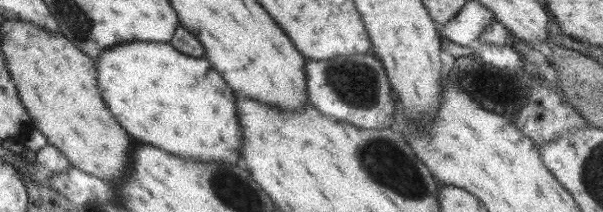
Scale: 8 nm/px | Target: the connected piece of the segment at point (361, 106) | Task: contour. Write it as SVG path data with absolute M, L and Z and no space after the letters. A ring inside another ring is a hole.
M372 53L305 60L308 103L323 116L349 122L357 128L392 128L393 97L383 65Z

